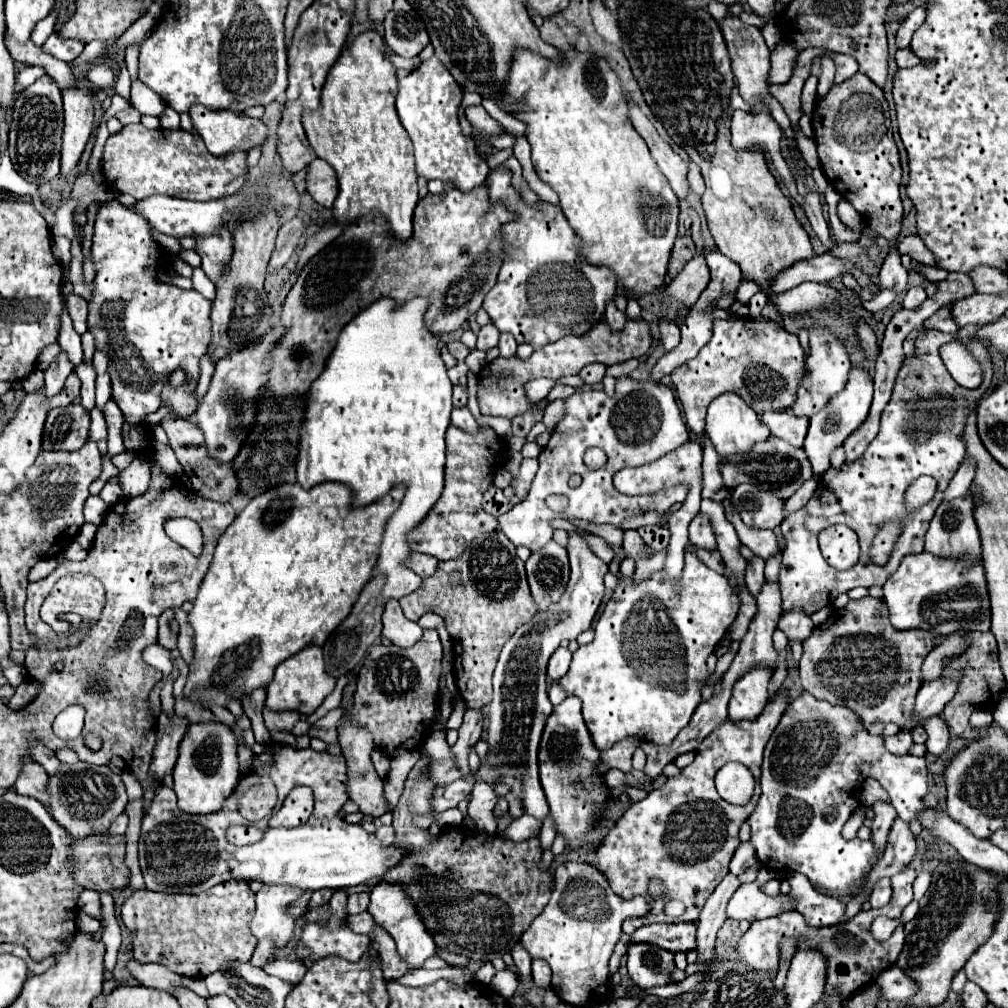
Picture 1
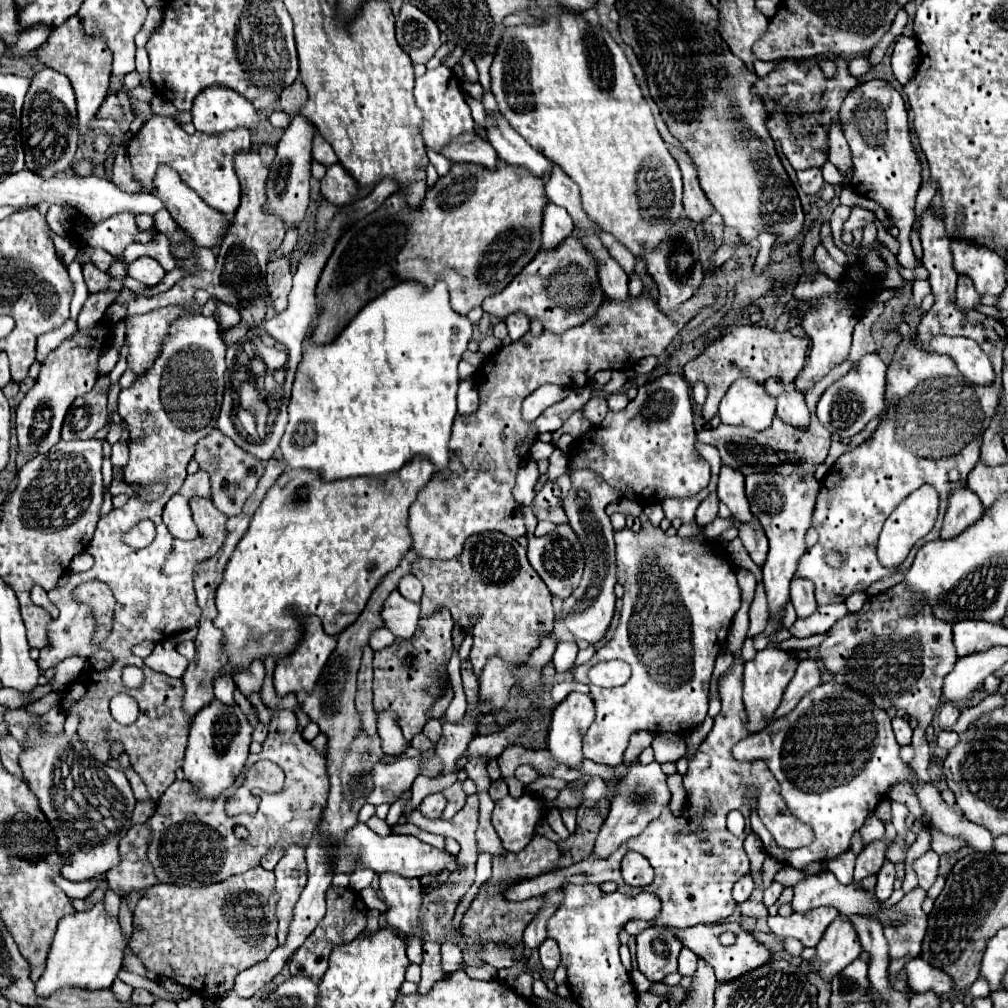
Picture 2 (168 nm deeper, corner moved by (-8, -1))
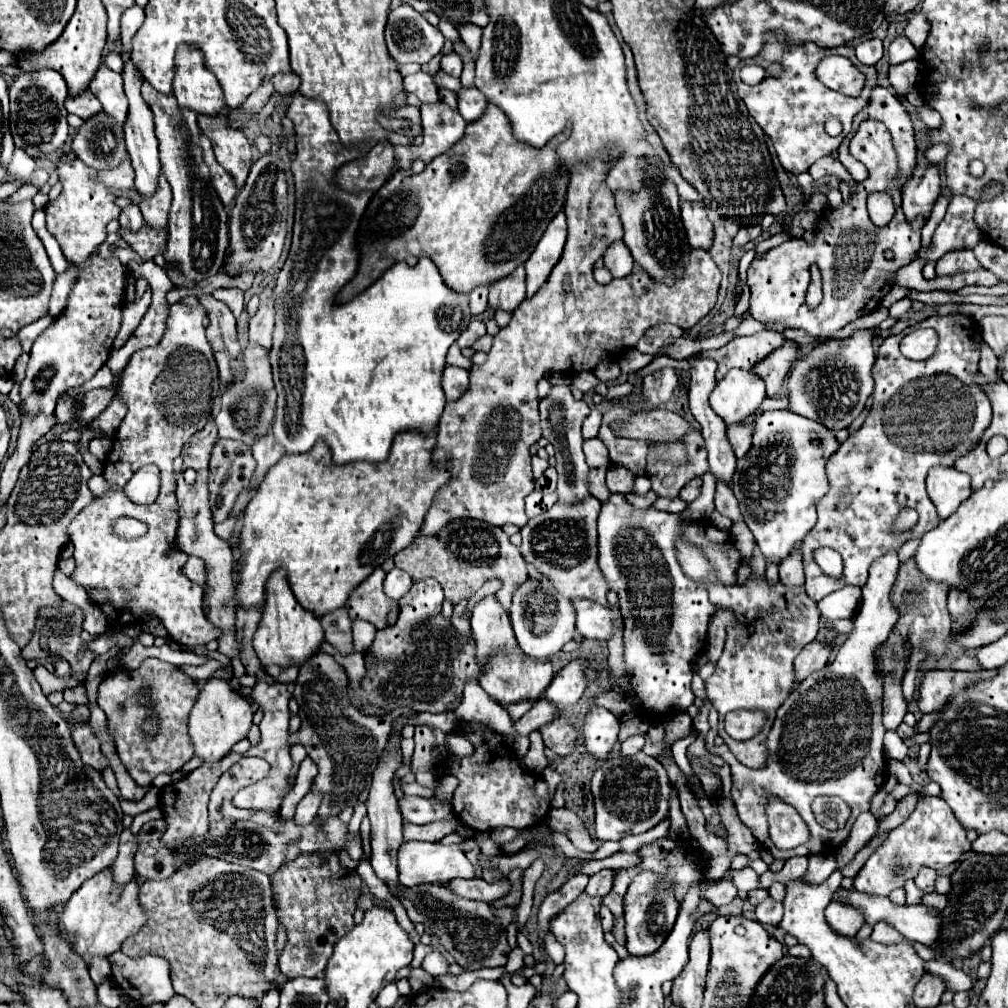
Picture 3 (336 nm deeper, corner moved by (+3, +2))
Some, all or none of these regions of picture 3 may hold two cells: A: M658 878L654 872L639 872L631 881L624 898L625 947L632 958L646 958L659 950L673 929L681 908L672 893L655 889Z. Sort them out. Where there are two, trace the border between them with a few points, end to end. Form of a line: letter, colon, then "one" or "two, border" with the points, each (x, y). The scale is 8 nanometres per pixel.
A: one

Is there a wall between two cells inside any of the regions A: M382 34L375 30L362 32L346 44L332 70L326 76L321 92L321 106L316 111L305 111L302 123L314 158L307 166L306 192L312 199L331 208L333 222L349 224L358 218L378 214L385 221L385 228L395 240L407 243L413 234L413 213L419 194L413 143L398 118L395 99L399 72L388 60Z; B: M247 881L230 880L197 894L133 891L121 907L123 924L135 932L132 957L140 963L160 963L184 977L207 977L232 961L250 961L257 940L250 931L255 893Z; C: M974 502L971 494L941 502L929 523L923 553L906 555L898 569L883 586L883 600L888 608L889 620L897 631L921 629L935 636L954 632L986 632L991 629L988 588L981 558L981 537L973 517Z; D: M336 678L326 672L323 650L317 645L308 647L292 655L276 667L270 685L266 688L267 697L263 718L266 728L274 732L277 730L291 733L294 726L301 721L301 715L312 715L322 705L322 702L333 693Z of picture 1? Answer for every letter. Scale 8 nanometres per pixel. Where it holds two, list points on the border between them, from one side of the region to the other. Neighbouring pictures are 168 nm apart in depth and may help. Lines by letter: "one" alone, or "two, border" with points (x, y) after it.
A: two, border (314, 157), (321, 158), (335, 173), (337, 194), (331, 207)
B: one
C: two, border (923, 552), (927, 551), (945, 559), (963, 559), (969, 565), (979, 561)
D: two, border (265, 708), (275, 712), (294, 711), (299, 714)

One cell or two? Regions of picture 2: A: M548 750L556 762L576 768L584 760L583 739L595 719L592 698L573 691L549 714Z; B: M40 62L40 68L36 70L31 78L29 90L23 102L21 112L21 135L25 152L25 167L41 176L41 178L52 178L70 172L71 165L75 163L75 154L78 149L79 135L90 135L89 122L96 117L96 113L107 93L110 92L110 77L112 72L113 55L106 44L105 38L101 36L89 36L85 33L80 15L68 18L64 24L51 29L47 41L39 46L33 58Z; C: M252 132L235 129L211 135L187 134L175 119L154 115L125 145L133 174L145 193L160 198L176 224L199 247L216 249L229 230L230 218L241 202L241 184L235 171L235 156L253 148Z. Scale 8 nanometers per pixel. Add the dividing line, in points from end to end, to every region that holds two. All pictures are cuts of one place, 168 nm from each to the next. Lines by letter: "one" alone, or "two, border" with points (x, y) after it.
A: one
B: two, border (40, 67), (52, 67), (62, 72), (68, 78), (76, 102), (77, 130), (79, 134)
C: two, border (151, 193), (155, 171), (162, 164), (169, 165), (210, 206), (222, 211), (229, 218)

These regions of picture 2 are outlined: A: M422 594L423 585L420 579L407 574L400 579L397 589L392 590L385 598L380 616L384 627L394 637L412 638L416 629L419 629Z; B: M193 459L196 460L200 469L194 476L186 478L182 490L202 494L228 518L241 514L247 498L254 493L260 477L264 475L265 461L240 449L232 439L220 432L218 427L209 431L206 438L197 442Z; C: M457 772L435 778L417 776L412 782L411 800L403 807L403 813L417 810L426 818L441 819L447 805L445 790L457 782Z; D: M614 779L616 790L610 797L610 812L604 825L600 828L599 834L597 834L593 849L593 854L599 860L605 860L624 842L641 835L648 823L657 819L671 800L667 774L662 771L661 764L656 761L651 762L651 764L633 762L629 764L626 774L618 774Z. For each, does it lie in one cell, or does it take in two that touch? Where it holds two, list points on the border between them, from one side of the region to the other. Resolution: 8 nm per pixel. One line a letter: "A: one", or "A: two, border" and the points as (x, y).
A: two, border (397, 588), (407, 599), (419, 603)
B: two, border (200, 469), (203, 469), (208, 475), (211, 499)
C: two, border (443, 792), (429, 793), (417, 806), (418, 808)
D: one

